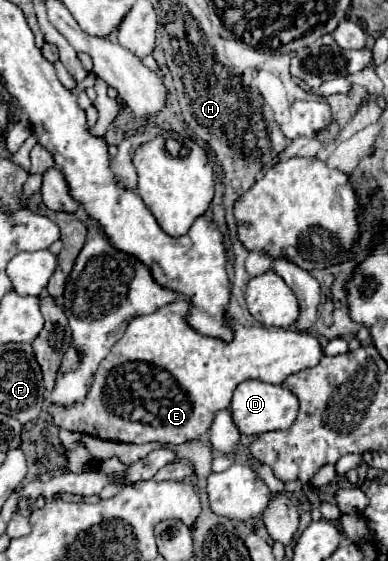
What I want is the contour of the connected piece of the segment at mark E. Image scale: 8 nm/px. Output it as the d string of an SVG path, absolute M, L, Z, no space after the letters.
M180 295L174 303L160 307L156 313L134 317L128 323L124 337L110 349L110 353L100 363L86 401L70 409L48 407L50 423L58 425L60 429L80 431L108 441L134 443L134 445L140 443L182 445L186 441L200 439L210 431L216 411L224 411L230 407L232 393L240 383L248 379L260 379L264 383L282 385L288 375L294 375L296 371L308 367L316 367L316 363L320 363L320 359L324 357L318 337L310 335L308 331L296 331L296 329L268 331L262 325L244 327L234 317L228 319L230 329L234 333L232 341L222 341L218 337L202 335L196 329L192 329L190 323L186 321L190 307L192 305L188 303L188 297Z

